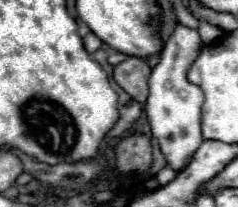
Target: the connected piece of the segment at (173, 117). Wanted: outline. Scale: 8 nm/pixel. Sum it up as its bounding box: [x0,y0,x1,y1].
[144,23,204,171]

